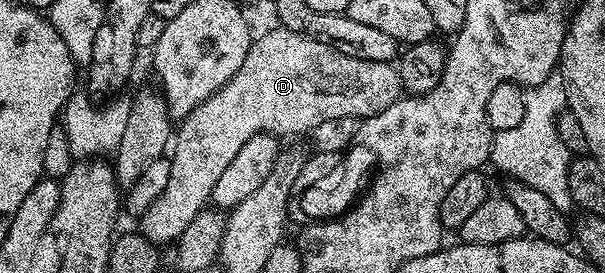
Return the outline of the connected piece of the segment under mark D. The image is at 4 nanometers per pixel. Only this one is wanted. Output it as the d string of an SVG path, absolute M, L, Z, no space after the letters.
M280 25L274 31L261 35L249 44L247 57L243 57L243 65L220 87L203 105L199 105L190 115L180 120L175 131L175 142L171 147L171 177L167 181L167 189L159 193L159 201L151 205L151 209L140 216L140 234L151 242L164 245L172 244L195 221L200 211L206 210L213 198L215 181L223 177L227 165L235 161L235 153L251 141L256 135L301 135L312 133L323 121L332 121L335 117L351 117L364 121L370 115L383 113L387 105L402 98L401 75L392 62L365 61L358 57L349 57L323 41L315 40L309 35L287 30Z

